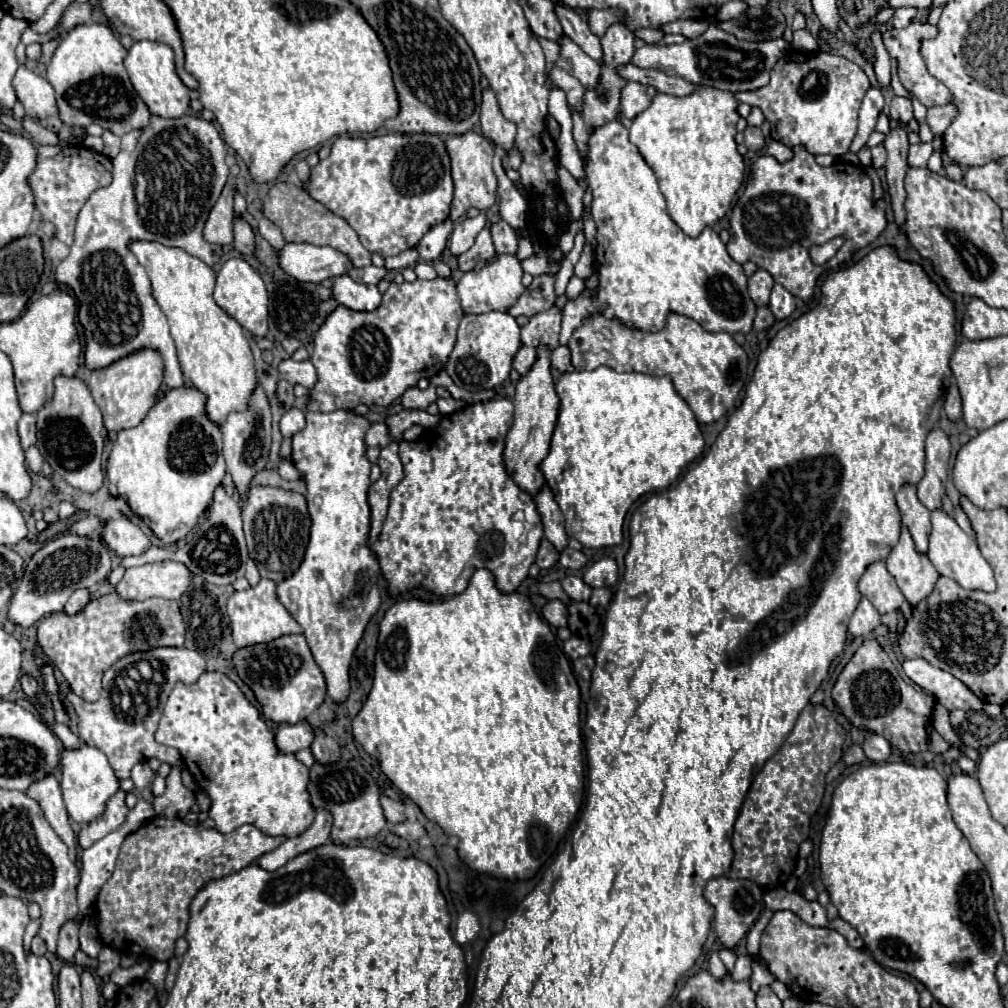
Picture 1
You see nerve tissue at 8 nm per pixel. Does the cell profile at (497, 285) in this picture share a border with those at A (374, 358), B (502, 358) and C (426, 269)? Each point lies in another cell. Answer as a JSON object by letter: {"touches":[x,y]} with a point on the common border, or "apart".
{"A":{"touches":[459,299]},"B":{"touches":[486,311]},"C":"apart"}

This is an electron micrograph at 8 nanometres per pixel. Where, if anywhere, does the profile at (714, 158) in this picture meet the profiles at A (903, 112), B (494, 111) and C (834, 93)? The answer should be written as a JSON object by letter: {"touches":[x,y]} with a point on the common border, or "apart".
{"A":"apart","B":"apart","C":{"touches":[735,97]}}

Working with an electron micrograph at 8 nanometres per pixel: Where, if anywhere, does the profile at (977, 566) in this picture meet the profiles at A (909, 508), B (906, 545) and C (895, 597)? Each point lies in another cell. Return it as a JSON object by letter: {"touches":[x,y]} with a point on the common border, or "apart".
{"A":{"touches":[929,533]},"B":{"touches":[933,565]},"C":"apart"}

